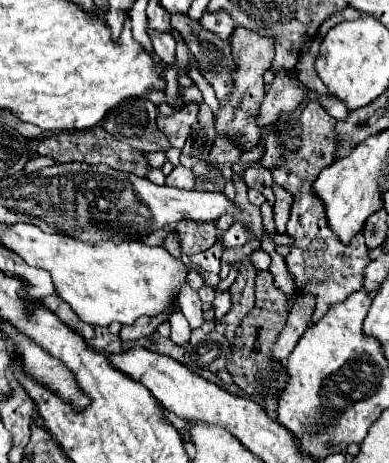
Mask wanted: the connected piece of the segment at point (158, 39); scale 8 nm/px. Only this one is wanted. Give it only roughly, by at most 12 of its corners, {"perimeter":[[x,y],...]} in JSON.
{"perimeter":[[148,26],[154,52],[166,62],[174,62],[176,40],[168,32]]}

